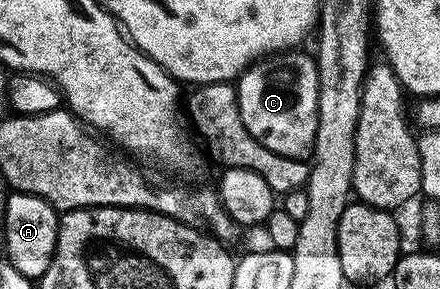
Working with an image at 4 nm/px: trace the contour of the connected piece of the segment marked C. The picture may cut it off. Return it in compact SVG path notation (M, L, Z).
M304 49L273 53L251 63L234 83L242 125L266 149L282 157L307 160L316 147L320 70Z

